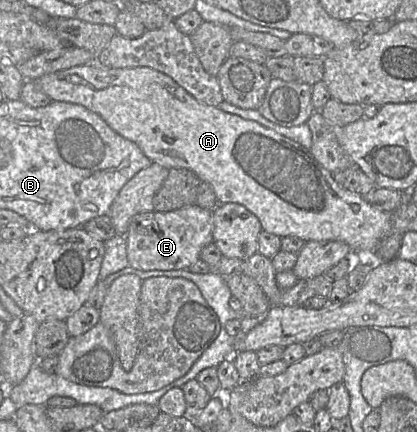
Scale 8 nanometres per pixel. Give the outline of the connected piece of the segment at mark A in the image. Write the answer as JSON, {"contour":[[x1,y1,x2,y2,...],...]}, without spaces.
{"contour":[[93,62,93,63,89,63,89,64,74,66,72,68,65,69,65,70,56,71,56,72,53,72,53,73,49,73,49,74,43,75,40,78,37,78,37,79,34,79,34,80,26,80,26,81,35,81,37,83,37,85,40,87,40,89,46,95,48,95,51,98,52,101,61,101,61,102,68,102,68,103,78,104,78,105,81,105,81,106,87,108,88,110,90,110,90,111,98,114,107,123,107,125,112,130,114,130,116,133,118,133,122,137,124,137,124,138,132,141,133,143,135,143,142,150,142,152,152,161,152,163,159,164,159,165,161,165,161,166,163,166,163,167,165,167,167,169,171,169,171,168,186,168,186,169,194,172,201,179,202,182,209,183,212,186,219,204,238,203,238,204,243,205,244,207,246,207,251,213,253,213,259,219,259,221,261,223,261,226,262,226,262,229,264,231,267,231,269,233,277,235,280,238,281,237,285,237,285,236,296,236,296,237,301,238,304,241,309,241,309,240,317,240,317,241,338,240,338,241,343,241,343,242,347,243,350,246,351,251,357,251,357,250,369,250,369,251,373,251,377,247,377,245,380,243,380,241,391,231,391,229,393,227,391,212,383,211,383,210,381,210,381,209,379,209,379,208,371,205,370,203,368,203,364,199,364,197,362,196,362,194,357,193,355,191,351,191,349,189,346,189,346,188,340,186,334,180,333,173,331,173,330,171,328,171,327,169,325,169,313,157,313,155,311,154,311,152,309,151,309,149,305,148,300,143,298,143,298,142,296,142,296,141,294,141,294,140,292,140,292,139,290,139,288,137,285,137,285,136,277,133,277,132,275,132,274,130,268,129,267,127,262,126,261,124,259,124,256,121,243,119,242,117,240,117,238,115,227,113,227,112,219,109,218,107,209,106,207,104,204,104,204,103,196,100,183,87,181,87,179,84,177,84,171,77,167,76,166,74,164,74,162,72,154,70,152,68,149,68,149,67,136,67,136,68,118,68,118,69,112,69,112,68,106,68,104,66,101,66,98,63]]}

